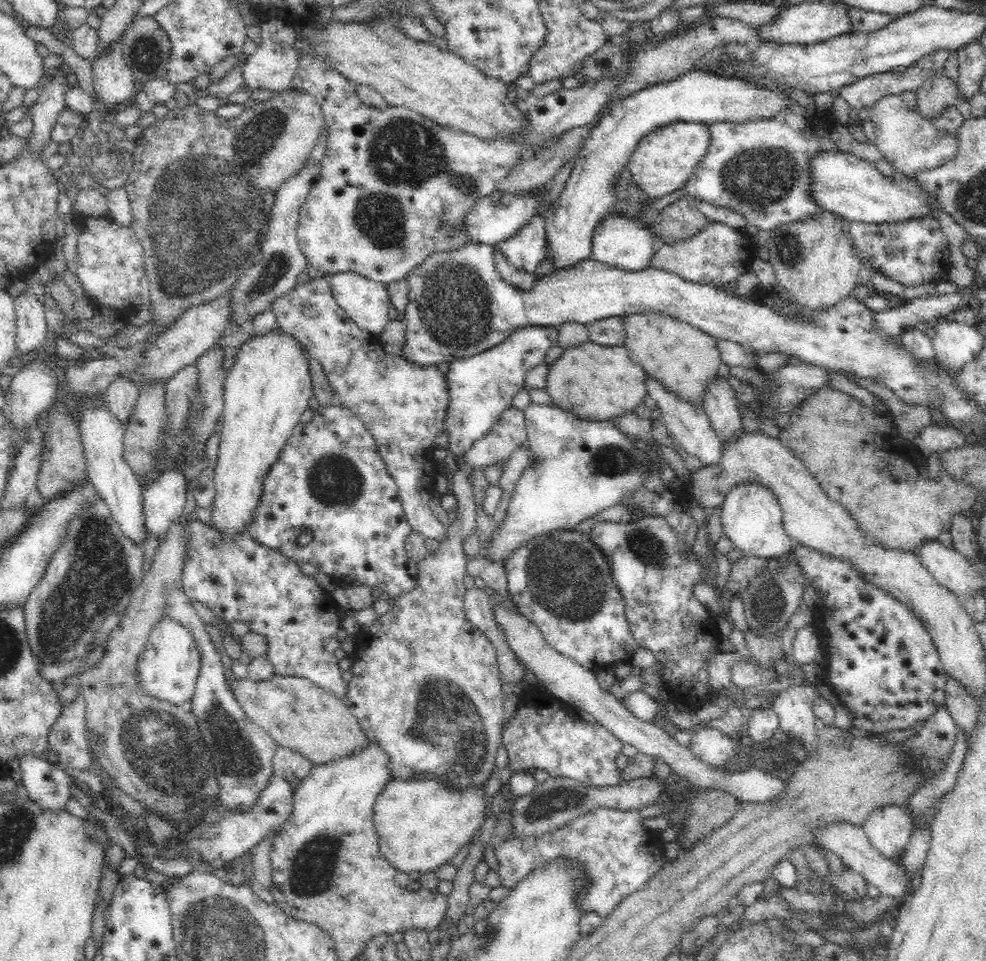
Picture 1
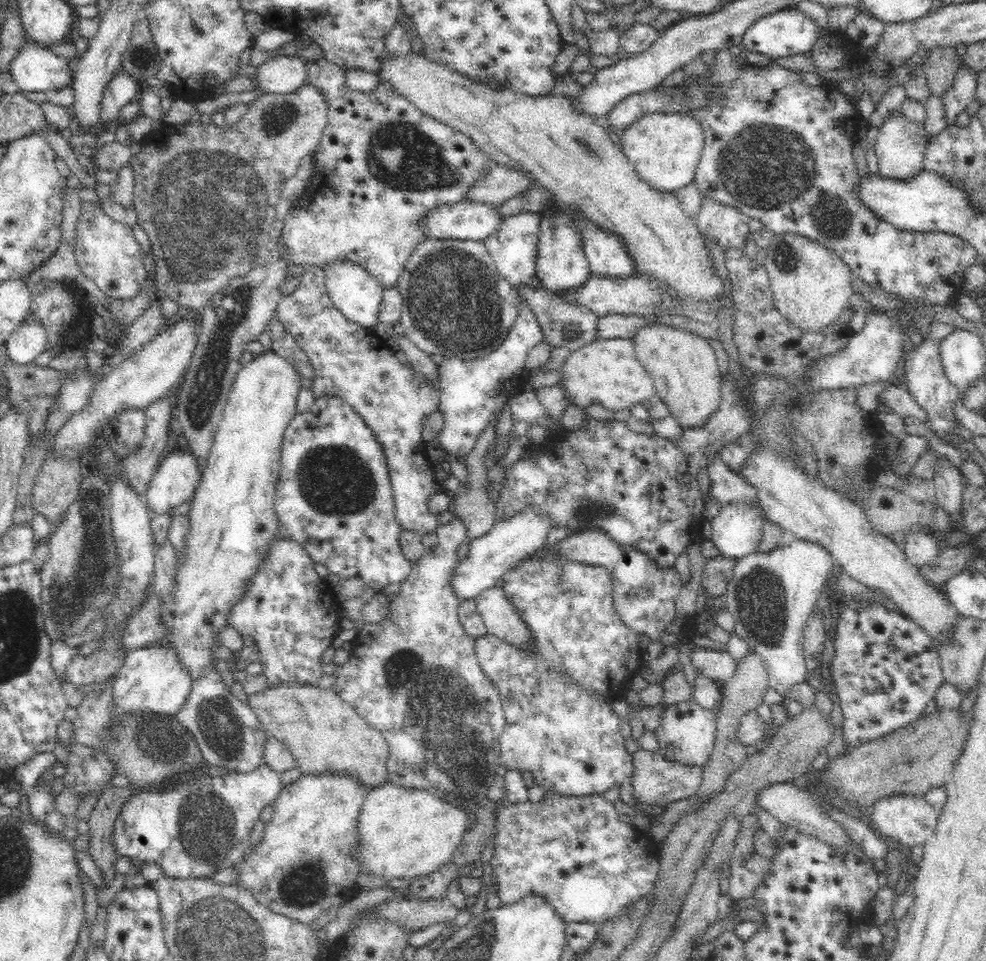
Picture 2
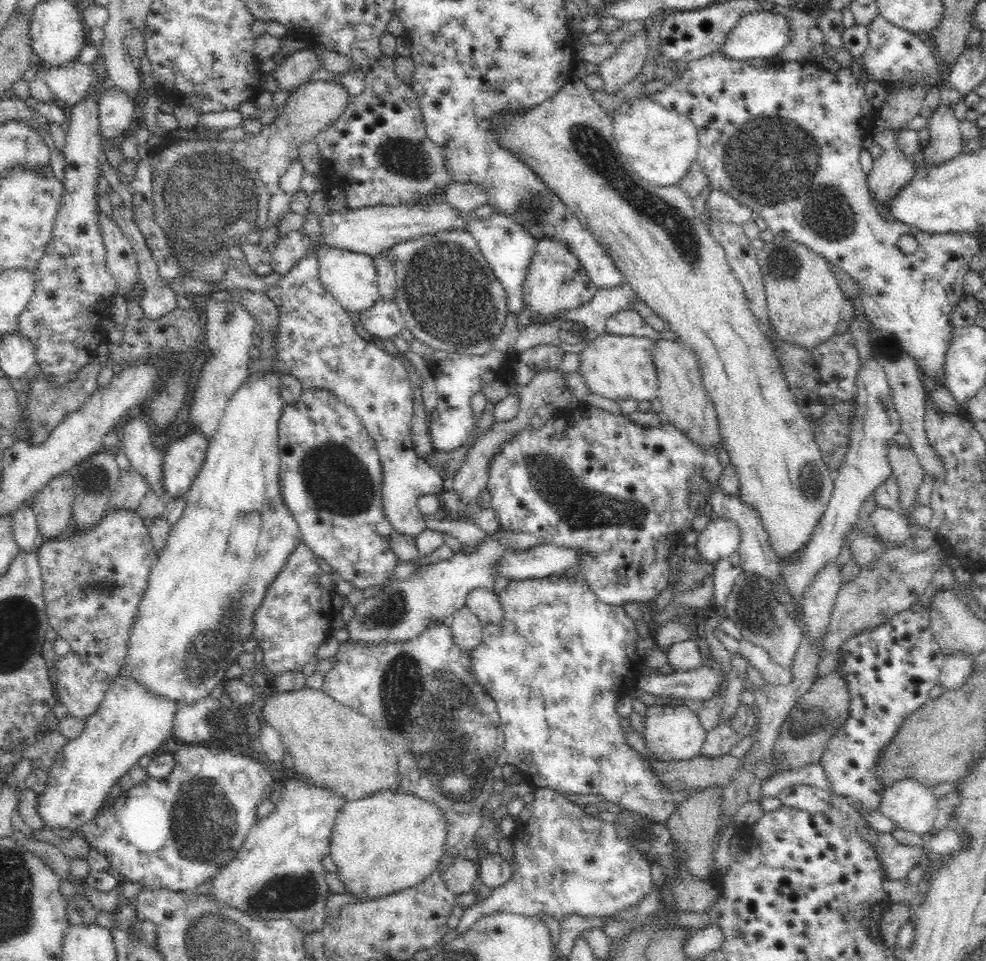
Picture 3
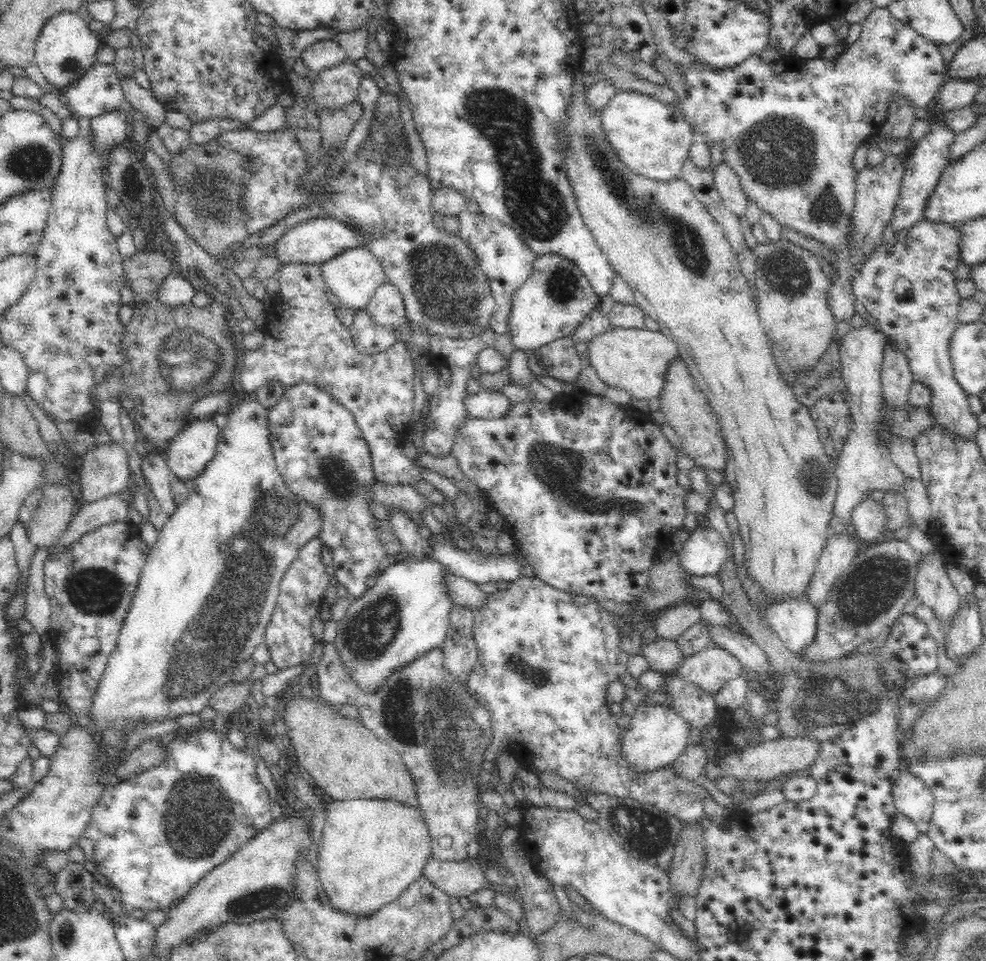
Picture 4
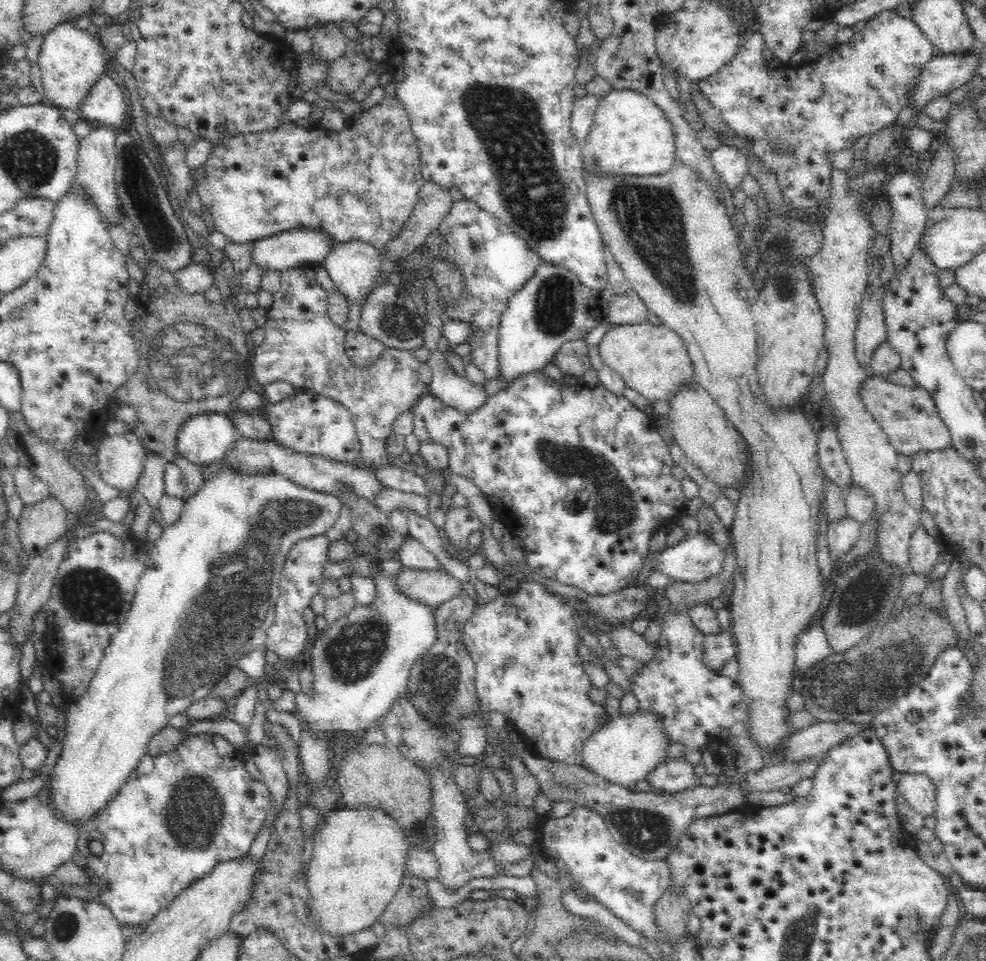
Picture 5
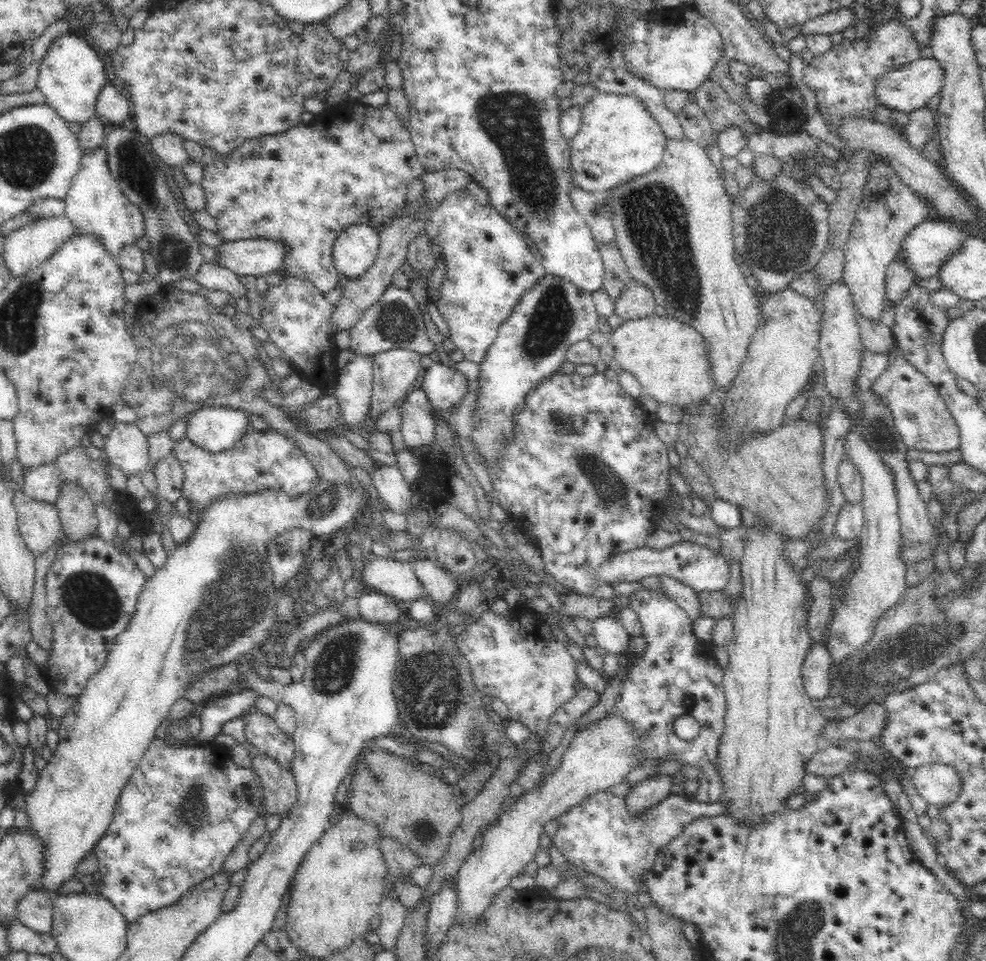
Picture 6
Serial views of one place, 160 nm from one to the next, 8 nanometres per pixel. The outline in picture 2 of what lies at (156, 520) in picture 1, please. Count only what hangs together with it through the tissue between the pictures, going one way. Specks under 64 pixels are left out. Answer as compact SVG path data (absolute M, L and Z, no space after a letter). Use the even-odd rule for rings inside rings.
M177 448L162 456L143 497L152 515L190 500L200 473L198 457L192 451Z

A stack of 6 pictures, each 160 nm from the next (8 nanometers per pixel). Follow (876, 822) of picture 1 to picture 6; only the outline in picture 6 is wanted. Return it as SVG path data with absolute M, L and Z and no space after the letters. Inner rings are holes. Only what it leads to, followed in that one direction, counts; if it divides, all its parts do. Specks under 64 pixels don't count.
M944 763L916 767L911 784L928 804L934 804L938 808L954 804L962 792L962 777L956 771L956 765Z

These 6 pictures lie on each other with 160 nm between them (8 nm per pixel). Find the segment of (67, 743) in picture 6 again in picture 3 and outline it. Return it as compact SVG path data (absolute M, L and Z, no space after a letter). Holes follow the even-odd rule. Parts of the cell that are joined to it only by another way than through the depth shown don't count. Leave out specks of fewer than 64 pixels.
M278 374L264 376L264 378L247 378L242 382L242 386L236 390L228 402L224 415L216 434L211 436L207 455L196 475L194 482L185 492L186 506L180 518L170 527L164 546L157 552L156 558L152 563L150 572L147 576L147 585L143 592L136 610L136 616L130 624L130 638L128 638L128 652L122 661L119 672L120 679L132 679L136 686L142 687L148 694L161 697L162 700L175 702L176 710L184 706L198 704L200 700L208 698L210 692L218 686L218 682L226 679L226 670L235 664L238 656L244 652L245 643L254 638L256 629L256 620L258 610L262 607L264 596L272 582L276 580L281 570L284 570L288 558L296 546L303 542L302 529L298 522L295 522L295 515L284 504L281 493L281 484L279 477L279 446L278 446L278 417L282 410L282 401L279 397L277 388Z

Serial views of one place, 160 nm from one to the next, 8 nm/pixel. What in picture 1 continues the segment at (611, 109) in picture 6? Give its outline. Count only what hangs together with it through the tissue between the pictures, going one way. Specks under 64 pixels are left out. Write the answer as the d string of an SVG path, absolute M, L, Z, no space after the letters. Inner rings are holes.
M672 122L644 134L630 156L628 168L635 184L651 198L660 199L687 186L688 178L706 155L708 126L700 122Z

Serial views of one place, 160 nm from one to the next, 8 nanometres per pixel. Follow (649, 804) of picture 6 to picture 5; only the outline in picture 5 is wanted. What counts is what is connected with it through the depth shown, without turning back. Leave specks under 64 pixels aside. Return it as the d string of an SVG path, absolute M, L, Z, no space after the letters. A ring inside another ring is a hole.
M666 758L646 775L646 782L655 792L675 793L700 785L694 773L694 765L681 758Z

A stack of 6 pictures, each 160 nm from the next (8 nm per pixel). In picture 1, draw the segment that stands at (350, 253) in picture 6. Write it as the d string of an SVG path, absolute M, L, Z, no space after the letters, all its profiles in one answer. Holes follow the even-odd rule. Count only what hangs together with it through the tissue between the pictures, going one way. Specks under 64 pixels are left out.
M356 272L329 276L330 288L338 306L364 331L379 334L388 319L390 299L387 285Z

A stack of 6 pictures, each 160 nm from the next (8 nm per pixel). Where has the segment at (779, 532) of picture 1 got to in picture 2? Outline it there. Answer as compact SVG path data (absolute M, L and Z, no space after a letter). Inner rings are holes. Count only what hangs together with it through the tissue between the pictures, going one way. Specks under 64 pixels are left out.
M745 504L724 506L716 516L706 521L708 524L707 539L712 540L714 548L723 557L737 560L747 554L754 553L754 547L759 539L759 528L761 527L761 520L763 518L764 514L760 506L758 508L745 506Z

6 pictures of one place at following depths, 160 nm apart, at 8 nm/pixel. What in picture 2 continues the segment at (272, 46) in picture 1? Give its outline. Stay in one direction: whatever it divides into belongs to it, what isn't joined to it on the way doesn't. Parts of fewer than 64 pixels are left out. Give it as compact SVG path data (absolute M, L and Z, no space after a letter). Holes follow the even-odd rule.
M280 54L256 68L253 80L262 92L290 94L308 83L307 61Z

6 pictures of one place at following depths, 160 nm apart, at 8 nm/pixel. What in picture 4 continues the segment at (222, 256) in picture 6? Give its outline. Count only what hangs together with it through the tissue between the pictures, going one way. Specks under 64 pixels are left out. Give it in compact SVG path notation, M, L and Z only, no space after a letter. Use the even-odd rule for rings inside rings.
M328 217L307 219L288 228L282 236L274 242L274 252L280 265L304 264L321 267L328 259L336 257L347 248L363 246L363 238L349 226Z

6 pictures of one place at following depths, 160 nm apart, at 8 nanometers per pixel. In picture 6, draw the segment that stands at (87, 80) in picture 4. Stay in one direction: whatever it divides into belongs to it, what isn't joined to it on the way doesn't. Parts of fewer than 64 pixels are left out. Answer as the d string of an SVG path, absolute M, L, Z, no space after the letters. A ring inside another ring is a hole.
M108 83L99 94L95 113L109 126L118 125L131 115L131 102L114 85Z

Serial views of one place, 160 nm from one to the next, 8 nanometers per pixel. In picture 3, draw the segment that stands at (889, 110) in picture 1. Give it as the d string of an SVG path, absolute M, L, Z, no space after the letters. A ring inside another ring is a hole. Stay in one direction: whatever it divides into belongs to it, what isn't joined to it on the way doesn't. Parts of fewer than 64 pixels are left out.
M886 130L872 134L873 144L881 146L882 154L874 161L866 179L872 207L880 212L891 210L896 198L916 174L915 158L898 153L896 135Z

